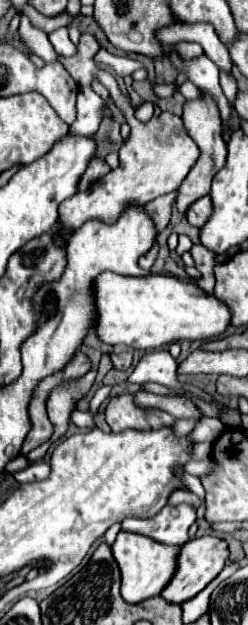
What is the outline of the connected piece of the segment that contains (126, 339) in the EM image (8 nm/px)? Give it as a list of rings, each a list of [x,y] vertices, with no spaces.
[[[103,272],[95,278],[95,320],[93,330],[101,342],[153,350],[179,340],[219,336],[231,324],[231,312],[215,296],[207,296],[199,286],[171,276],[121,276]]]

